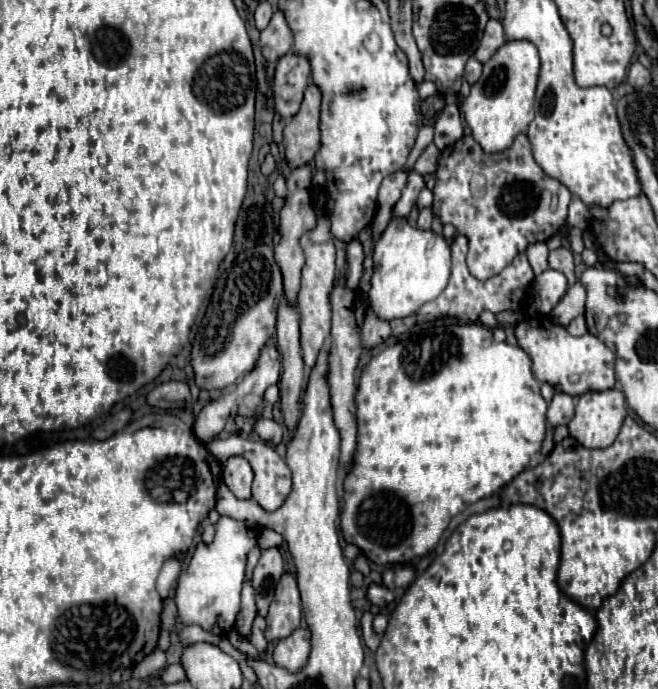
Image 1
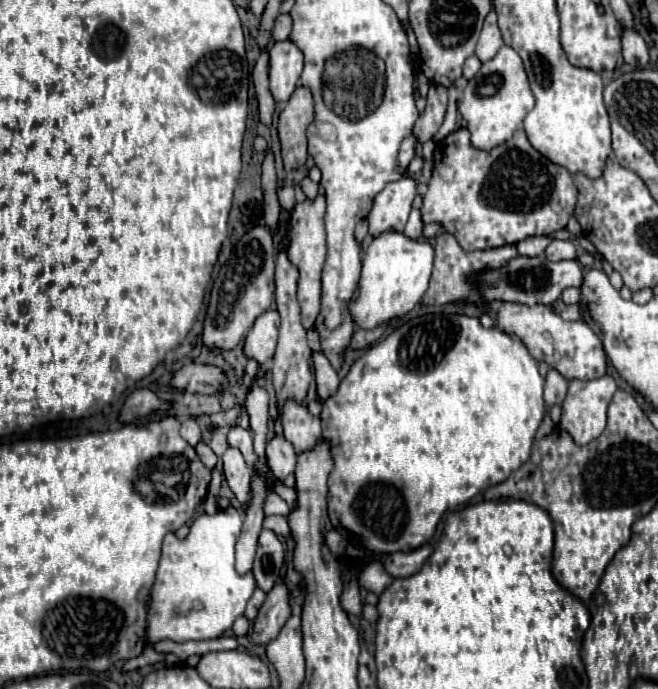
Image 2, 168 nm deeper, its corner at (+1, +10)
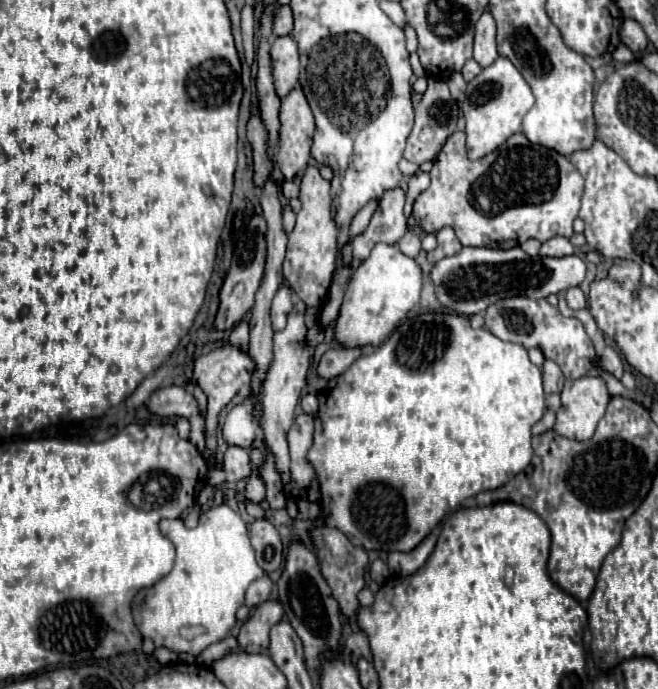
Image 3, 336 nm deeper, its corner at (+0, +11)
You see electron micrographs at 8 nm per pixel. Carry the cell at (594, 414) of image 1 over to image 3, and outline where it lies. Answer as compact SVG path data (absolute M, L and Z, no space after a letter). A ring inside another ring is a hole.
M587 375L587 377L573 379L573 381L565 381L565 387L561 391L561 407L555 413L557 419L555 419L553 431L567 439L587 441L589 437L593 437L599 419L605 415L609 399L611 399L611 395L605 387L605 381L597 375Z

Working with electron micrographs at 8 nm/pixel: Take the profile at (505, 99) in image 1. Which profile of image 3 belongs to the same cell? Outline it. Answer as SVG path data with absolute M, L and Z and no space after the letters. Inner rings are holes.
M499 57L493 65L485 67L469 85L467 97L461 103L461 111L467 121L467 155L471 161L477 161L499 145L503 145L513 133L521 131L521 121L525 113L533 107L533 91L523 79L523 75L515 69L515 65L507 57Z

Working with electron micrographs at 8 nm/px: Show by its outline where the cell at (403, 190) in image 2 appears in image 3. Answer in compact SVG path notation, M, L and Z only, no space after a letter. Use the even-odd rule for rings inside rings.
M401 187L385 191L379 199L377 213L373 215L365 233L353 239L353 257L365 261L377 243L397 245L407 233L407 219L403 215L405 191Z

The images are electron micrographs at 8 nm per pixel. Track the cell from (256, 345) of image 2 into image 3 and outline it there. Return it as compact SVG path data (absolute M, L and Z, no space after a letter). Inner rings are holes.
M283 285L279 287L273 305L271 305L271 321L273 321L273 329L283 329L287 323L287 315L293 309L293 291L291 287Z

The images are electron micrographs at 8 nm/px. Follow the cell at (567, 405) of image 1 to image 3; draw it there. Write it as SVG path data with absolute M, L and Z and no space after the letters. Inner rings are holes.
M545 359L545 363L541 365L541 373L543 373L543 389L545 393L561 393L565 377L559 369L559 365L551 359Z

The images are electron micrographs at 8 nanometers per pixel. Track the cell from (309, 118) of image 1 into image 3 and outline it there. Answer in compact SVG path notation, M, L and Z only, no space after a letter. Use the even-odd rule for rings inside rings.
M295 85L293 91L281 101L279 123L279 149L275 155L275 165L283 173L285 181L293 181L295 175L309 163L309 149L315 131L313 113L301 85Z

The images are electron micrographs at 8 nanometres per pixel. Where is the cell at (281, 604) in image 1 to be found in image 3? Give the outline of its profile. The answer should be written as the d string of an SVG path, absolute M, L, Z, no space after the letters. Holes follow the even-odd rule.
M279 601L261 603L253 615L241 625L237 635L237 643L241 651L247 653L265 653L269 647L269 631L283 617L283 609Z

